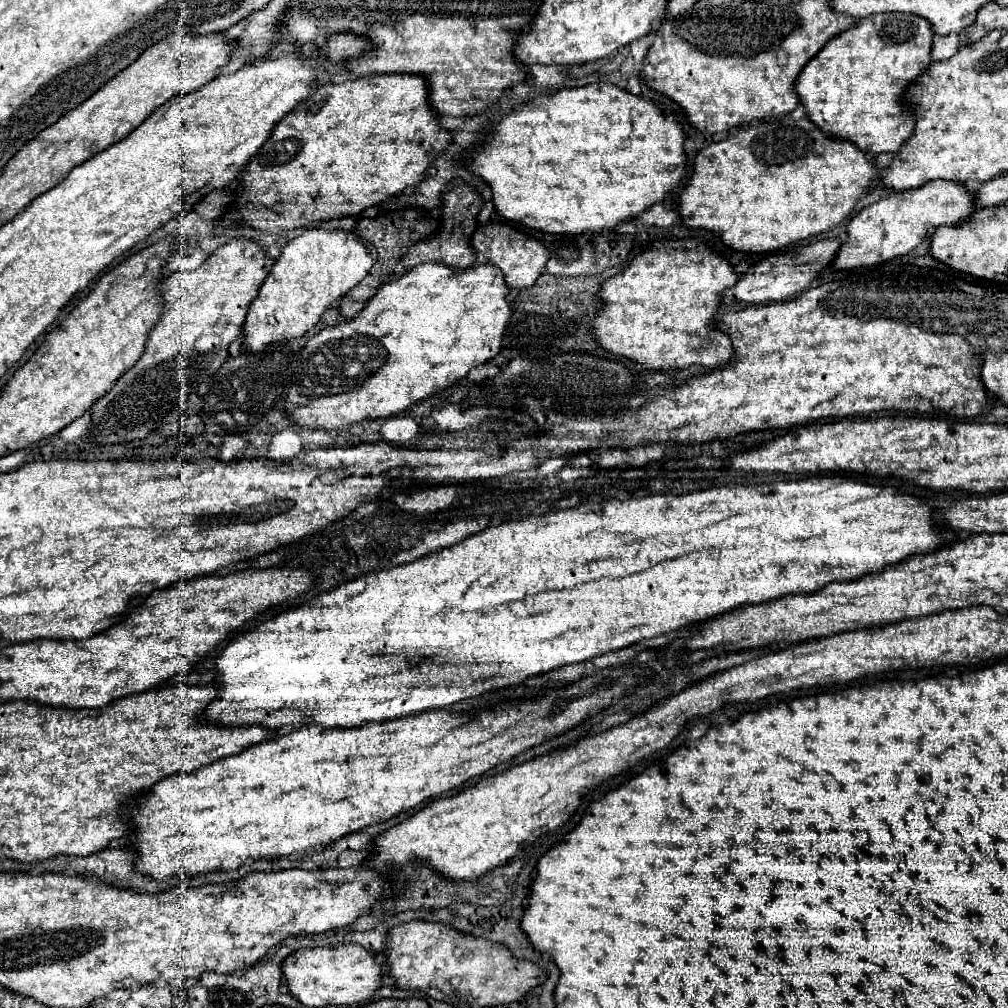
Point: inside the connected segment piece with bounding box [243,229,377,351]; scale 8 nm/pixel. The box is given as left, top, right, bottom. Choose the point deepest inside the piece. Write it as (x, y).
(314, 270)

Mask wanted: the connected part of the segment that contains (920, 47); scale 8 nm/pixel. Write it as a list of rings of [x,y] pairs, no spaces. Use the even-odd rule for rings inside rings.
[[[879,13],[857,21],[855,27],[833,37],[811,63],[801,71],[795,91],[807,109],[807,115],[817,123],[827,135],[853,141],[859,149],[867,153],[897,153],[901,145],[913,135],[917,111],[905,101],[907,89],[927,73],[931,65],[933,31],[927,19],[911,13]]]

